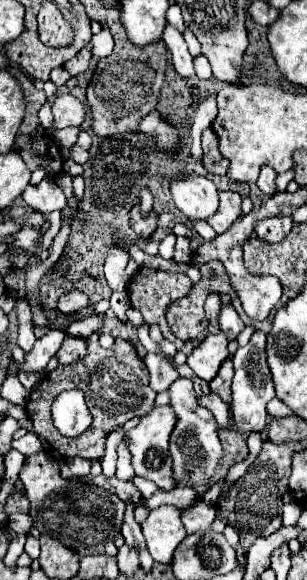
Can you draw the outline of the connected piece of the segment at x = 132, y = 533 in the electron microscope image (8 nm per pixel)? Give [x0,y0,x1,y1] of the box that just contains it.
[123,503,145,545]

